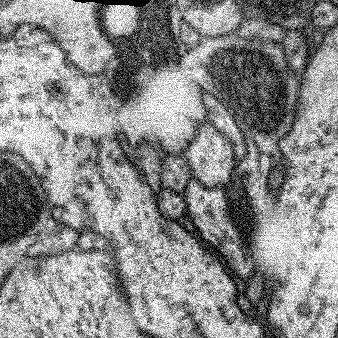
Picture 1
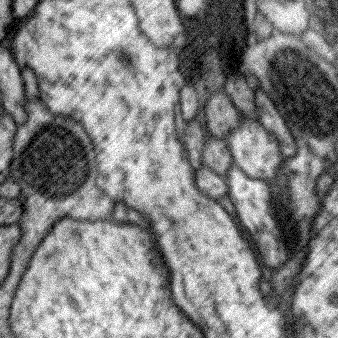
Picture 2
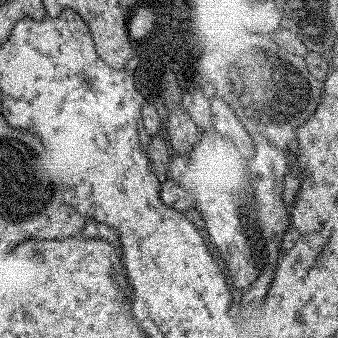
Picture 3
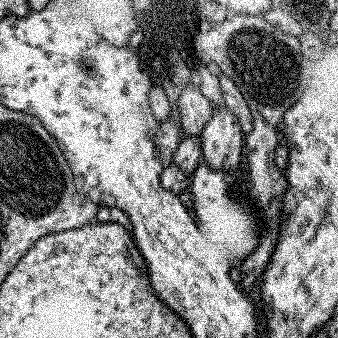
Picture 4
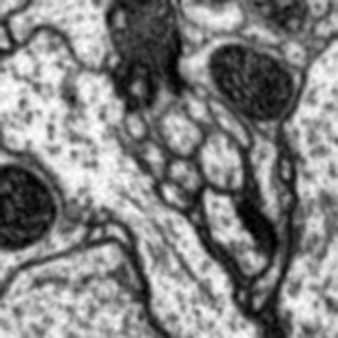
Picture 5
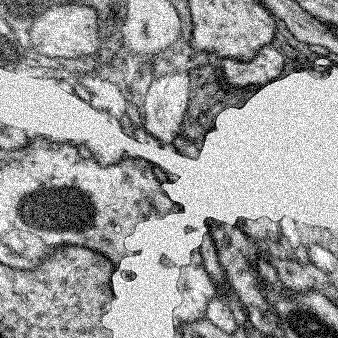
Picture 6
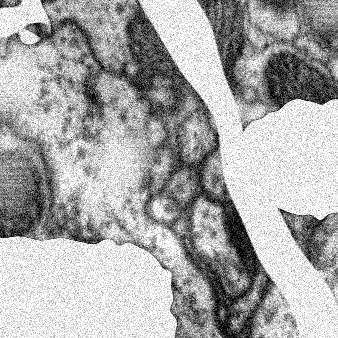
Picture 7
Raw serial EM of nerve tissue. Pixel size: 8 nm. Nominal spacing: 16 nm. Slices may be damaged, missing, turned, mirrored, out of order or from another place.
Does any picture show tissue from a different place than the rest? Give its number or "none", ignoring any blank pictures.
6

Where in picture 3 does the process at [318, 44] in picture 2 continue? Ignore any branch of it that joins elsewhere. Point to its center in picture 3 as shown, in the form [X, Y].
[286, 39]

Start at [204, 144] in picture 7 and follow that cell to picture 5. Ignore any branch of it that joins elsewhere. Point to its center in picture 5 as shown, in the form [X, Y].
[182, 132]

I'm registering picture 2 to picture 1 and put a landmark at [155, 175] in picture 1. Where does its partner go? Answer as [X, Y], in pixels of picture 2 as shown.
[197, 153]

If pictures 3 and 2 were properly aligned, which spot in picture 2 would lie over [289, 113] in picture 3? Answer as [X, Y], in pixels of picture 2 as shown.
[328, 129]

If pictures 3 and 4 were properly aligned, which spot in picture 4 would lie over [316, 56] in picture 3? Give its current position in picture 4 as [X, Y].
[312, 35]

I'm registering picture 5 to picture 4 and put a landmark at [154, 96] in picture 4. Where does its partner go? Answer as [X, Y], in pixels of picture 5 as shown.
[129, 118]

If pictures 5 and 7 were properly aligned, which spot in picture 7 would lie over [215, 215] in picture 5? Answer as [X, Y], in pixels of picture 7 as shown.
[202, 224]

